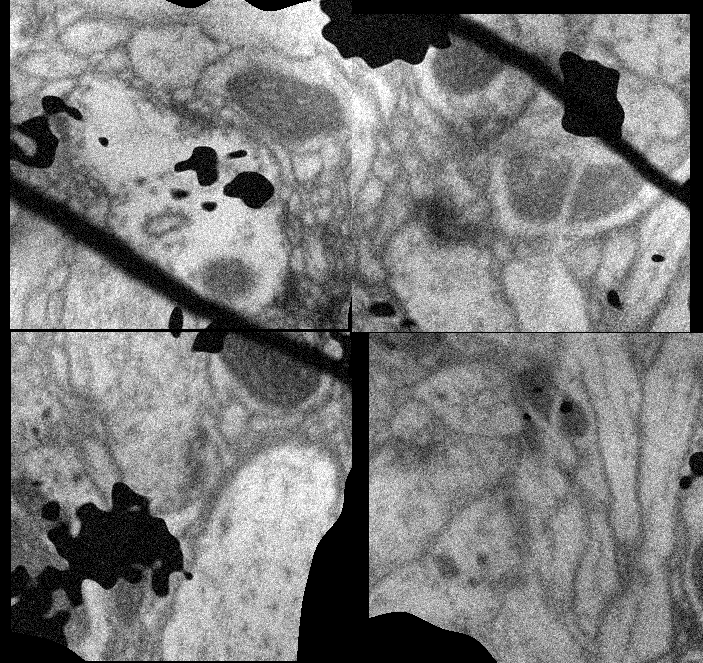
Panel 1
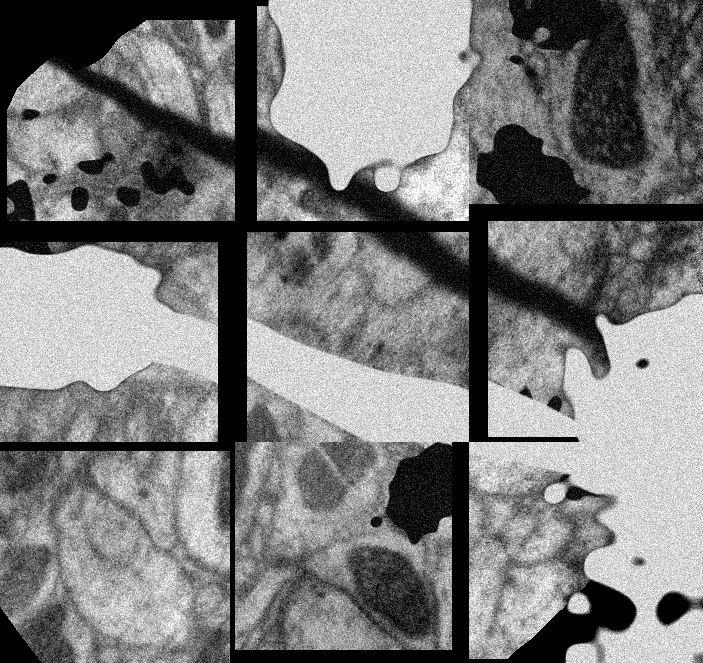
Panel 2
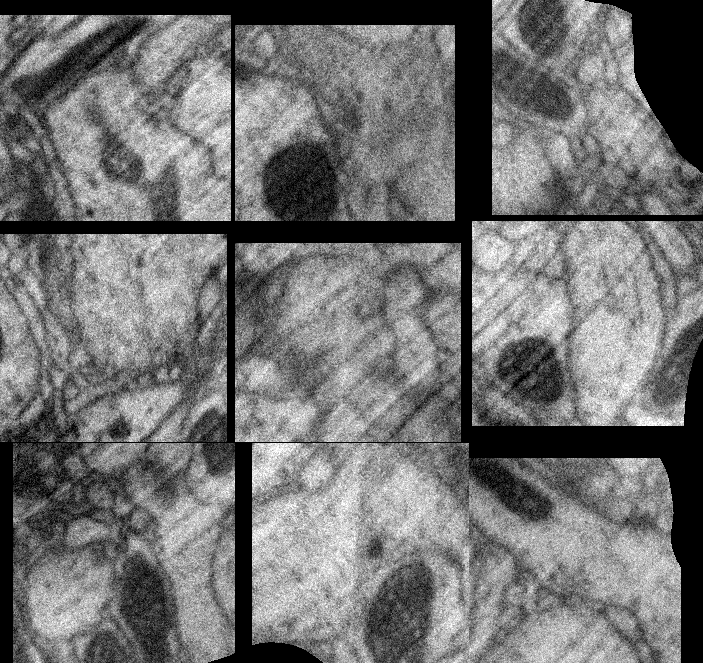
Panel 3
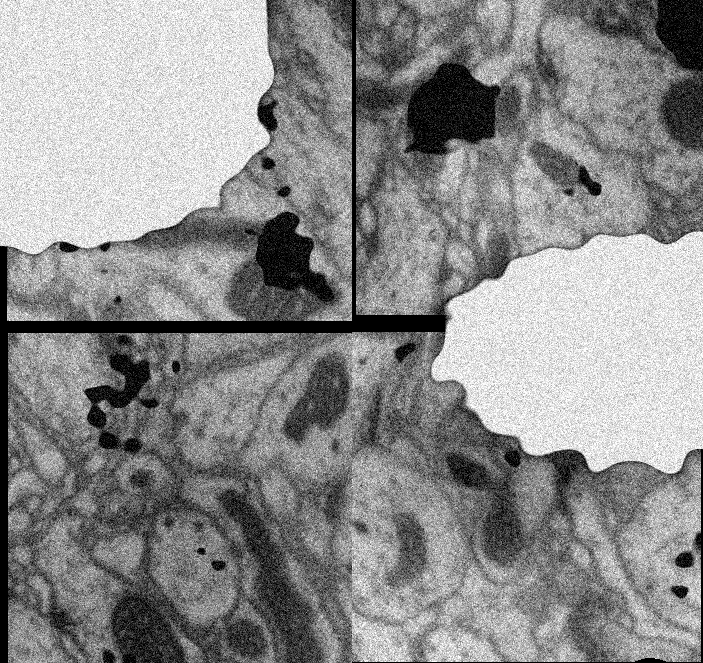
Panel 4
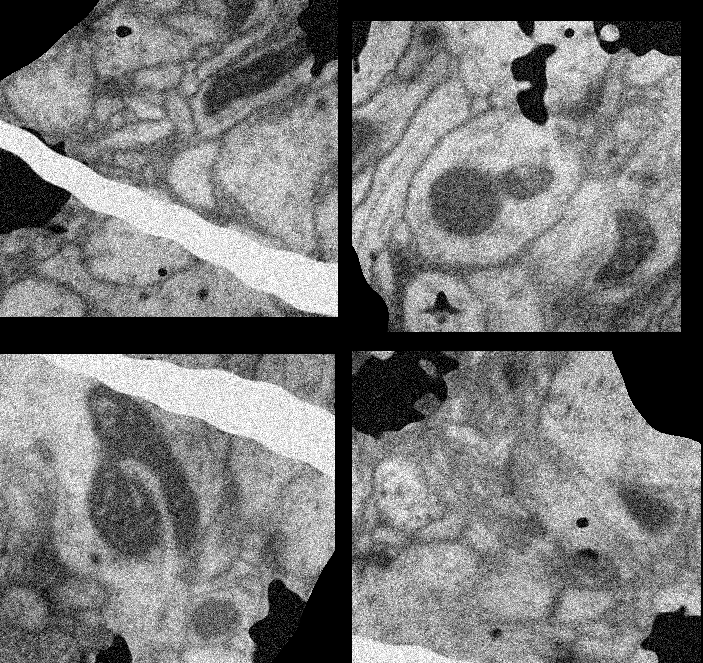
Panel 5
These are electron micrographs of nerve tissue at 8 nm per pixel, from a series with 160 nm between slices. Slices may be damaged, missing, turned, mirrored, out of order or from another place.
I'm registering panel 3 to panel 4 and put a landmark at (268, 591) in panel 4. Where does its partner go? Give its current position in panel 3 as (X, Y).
(129, 605)

